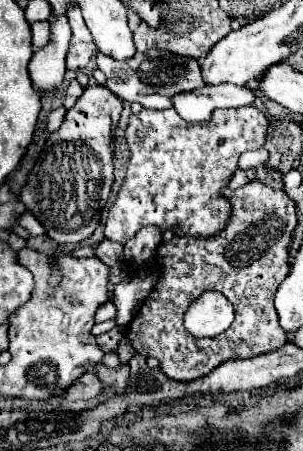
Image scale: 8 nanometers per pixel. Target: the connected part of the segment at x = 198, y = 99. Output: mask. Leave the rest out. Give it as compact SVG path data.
M218 84L172 96L172 108L186 122L206 122L216 108L240 108L254 102L254 92L246 86Z

